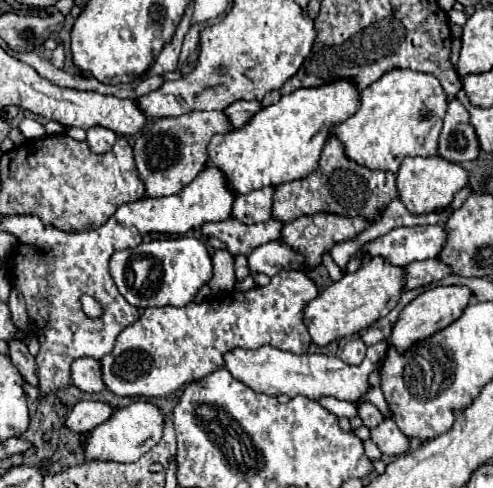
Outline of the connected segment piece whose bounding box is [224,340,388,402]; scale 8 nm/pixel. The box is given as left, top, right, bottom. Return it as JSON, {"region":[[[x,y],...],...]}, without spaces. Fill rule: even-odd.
{"region":[[[386,340],[370,346],[364,362],[360,366],[348,366],[338,356],[324,356],[324,354],[296,356],[292,352],[282,352],[272,346],[262,346],[256,350],[234,348],[224,354],[224,362],[234,378],[238,378],[240,382],[244,382],[246,386],[250,386],[256,392],[264,392],[270,396],[288,394],[290,398],[306,396],[312,400],[318,400],[322,396],[334,396],[338,400],[356,402],[370,388],[368,374],[382,366],[386,350],[388,350]]]}

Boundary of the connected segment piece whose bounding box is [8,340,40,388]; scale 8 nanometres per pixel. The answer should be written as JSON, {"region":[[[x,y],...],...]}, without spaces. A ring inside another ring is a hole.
{"region":[[[12,340],[8,342],[10,346],[10,360],[12,364],[20,370],[22,378],[30,384],[30,386],[36,386],[40,384],[40,378],[38,378],[38,366],[36,366],[36,360],[34,356],[28,352],[28,346],[24,342],[18,342],[18,340]]]}

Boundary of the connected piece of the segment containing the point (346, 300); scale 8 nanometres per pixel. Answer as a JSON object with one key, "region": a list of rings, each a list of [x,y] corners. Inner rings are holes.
{"region":[[[384,258],[364,260],[362,268],[354,274],[344,274],[340,282],[328,286],[318,298],[304,308],[304,324],[316,346],[328,346],[334,340],[352,336],[364,328],[370,328],[376,320],[384,318],[400,300],[404,270],[392,266]]]}

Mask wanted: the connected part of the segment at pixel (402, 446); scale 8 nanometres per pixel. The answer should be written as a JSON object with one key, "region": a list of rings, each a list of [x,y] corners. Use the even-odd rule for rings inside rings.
{"region":[[[384,418],[376,428],[372,428],[370,438],[376,442],[380,452],[386,456],[398,456],[406,452],[410,444],[410,440],[404,438],[404,434],[400,434],[398,426],[390,418]]]}

